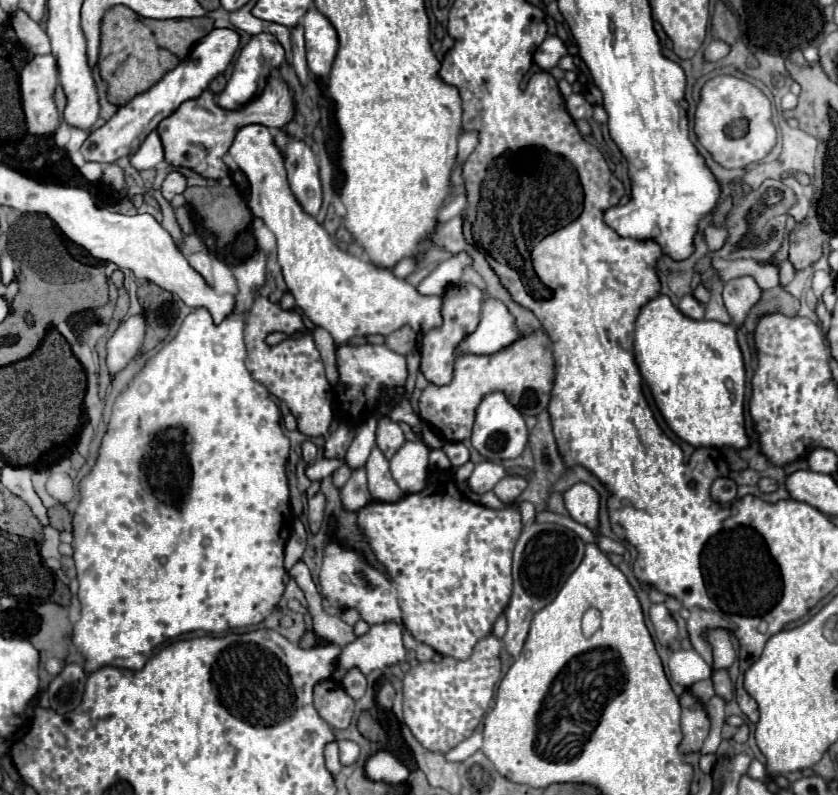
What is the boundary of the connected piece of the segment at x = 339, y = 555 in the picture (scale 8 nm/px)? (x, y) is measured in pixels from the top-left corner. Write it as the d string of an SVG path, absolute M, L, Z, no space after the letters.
M329 519L329 539L323 551L323 567L319 573L319 583L321 583L321 595L323 595L323 609L329 615L341 615L343 609L351 607L357 609L361 619L369 625L375 623L385 623L385 621L399 621L401 619L401 609L397 603L397 593L391 585L391 581L375 569L363 551L345 547L341 539L335 537L335 519Z

